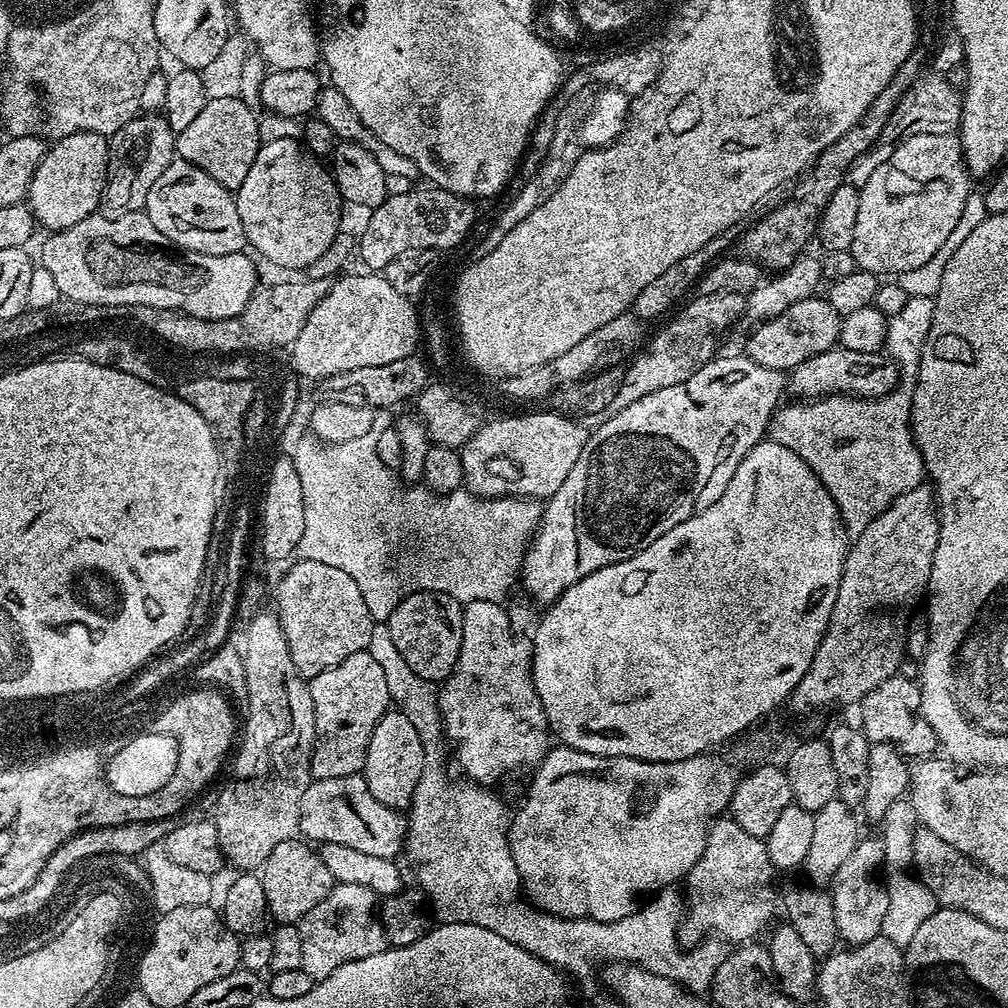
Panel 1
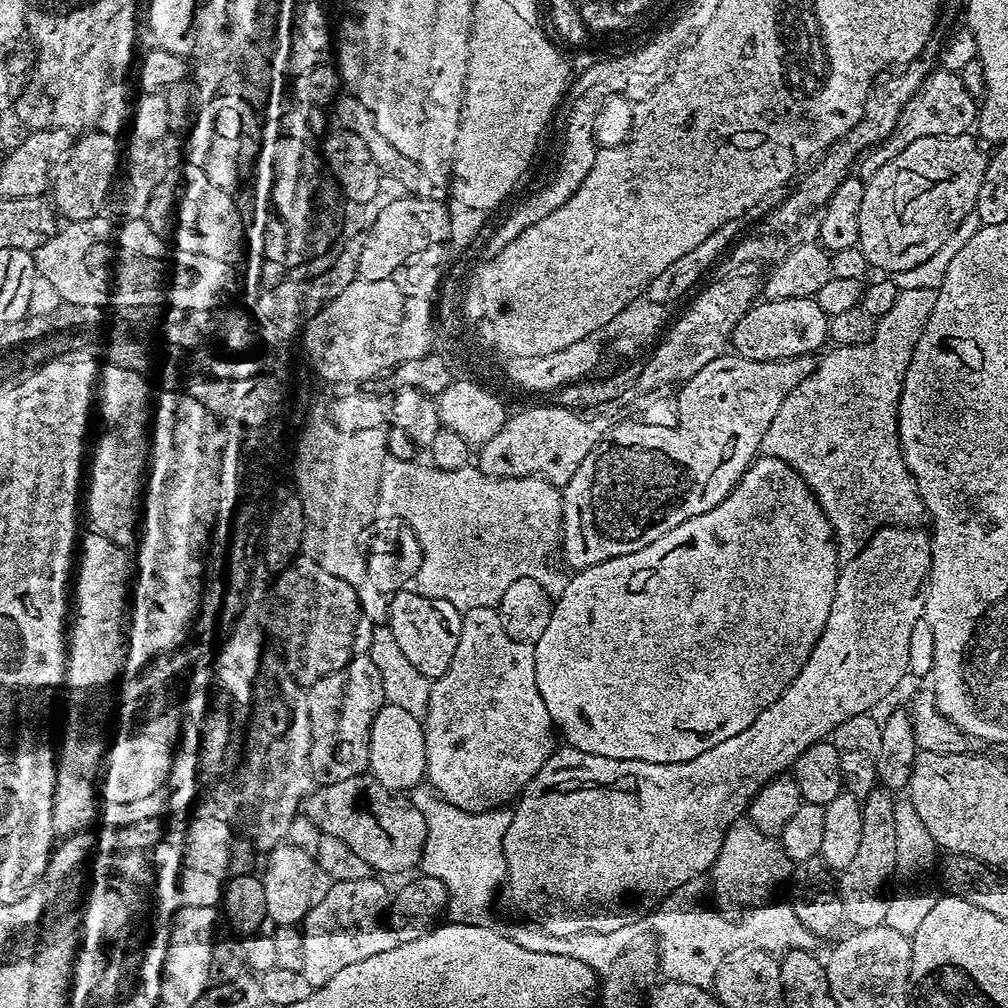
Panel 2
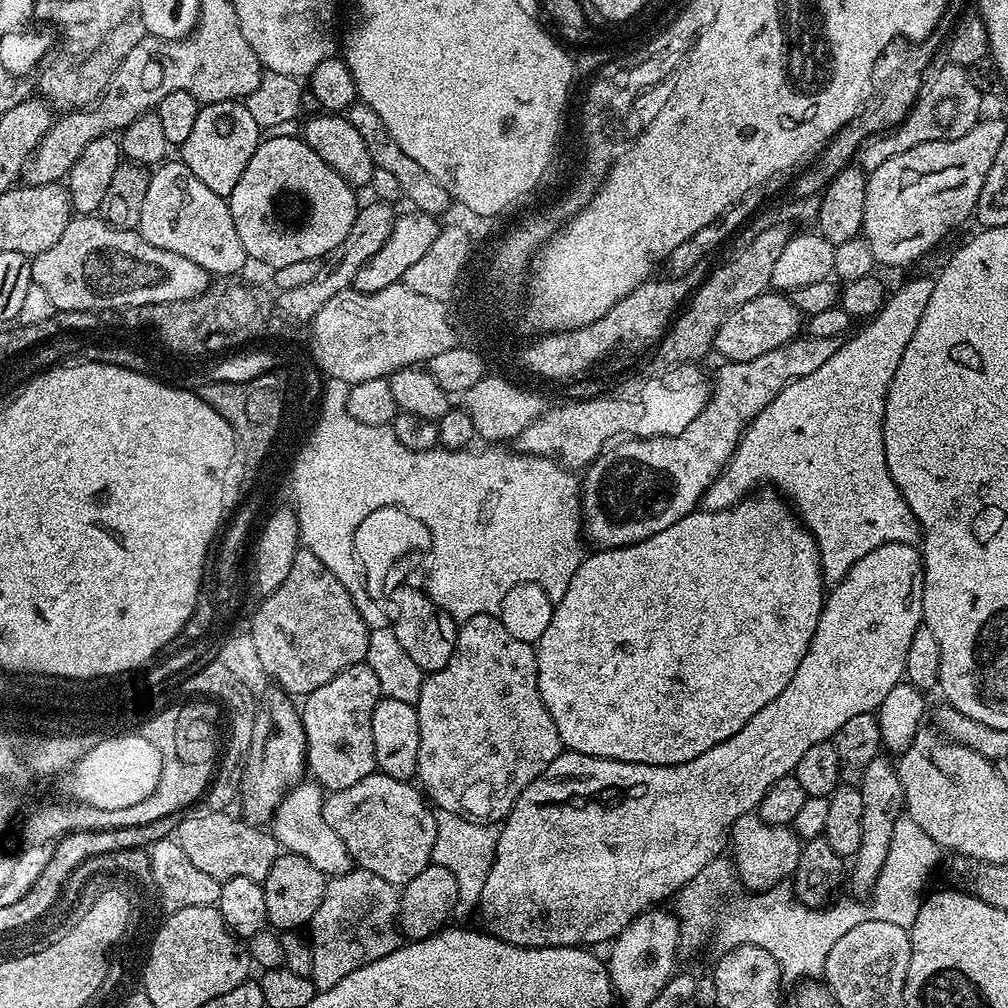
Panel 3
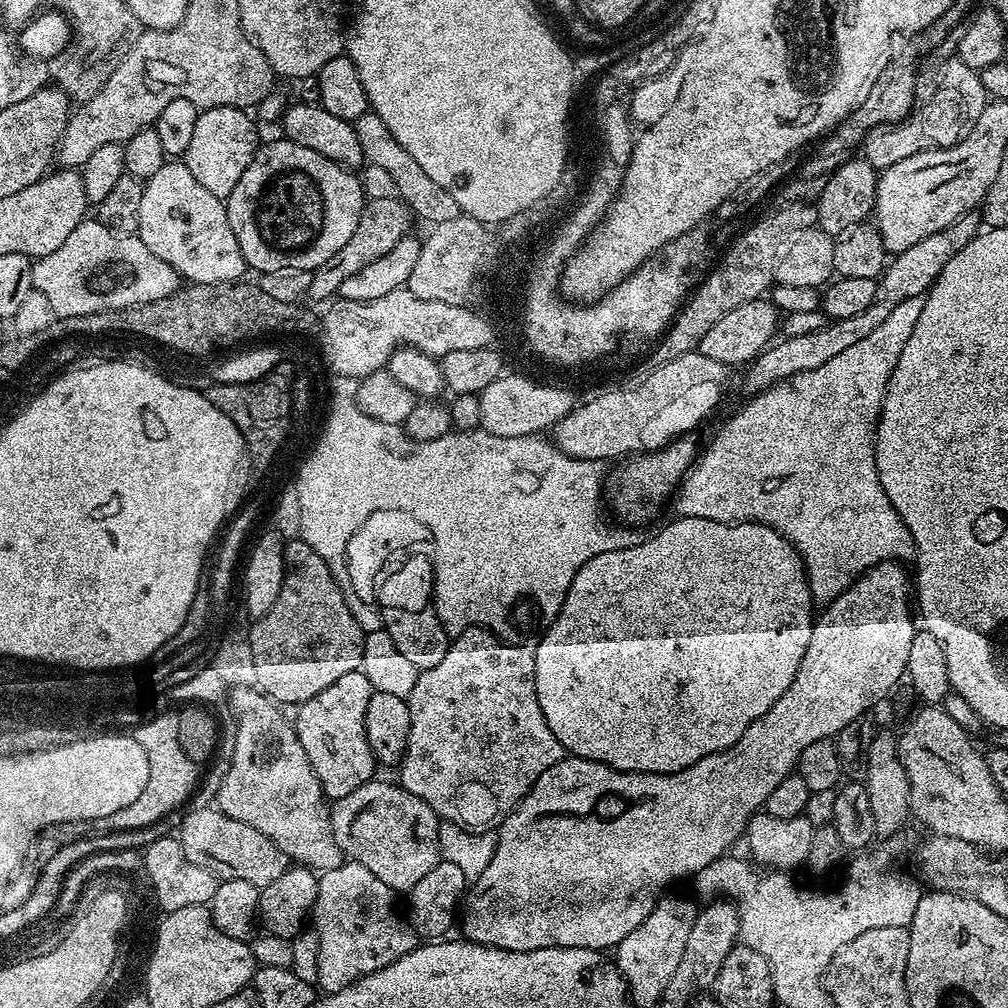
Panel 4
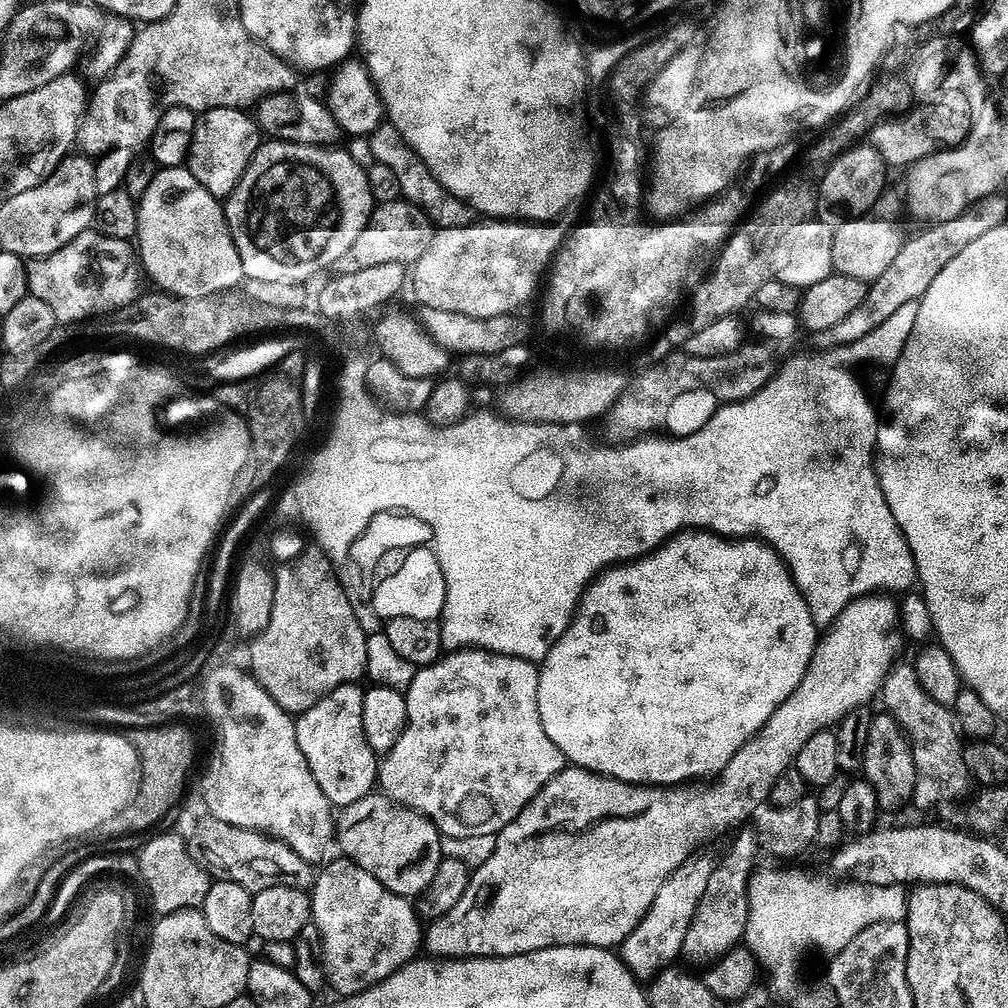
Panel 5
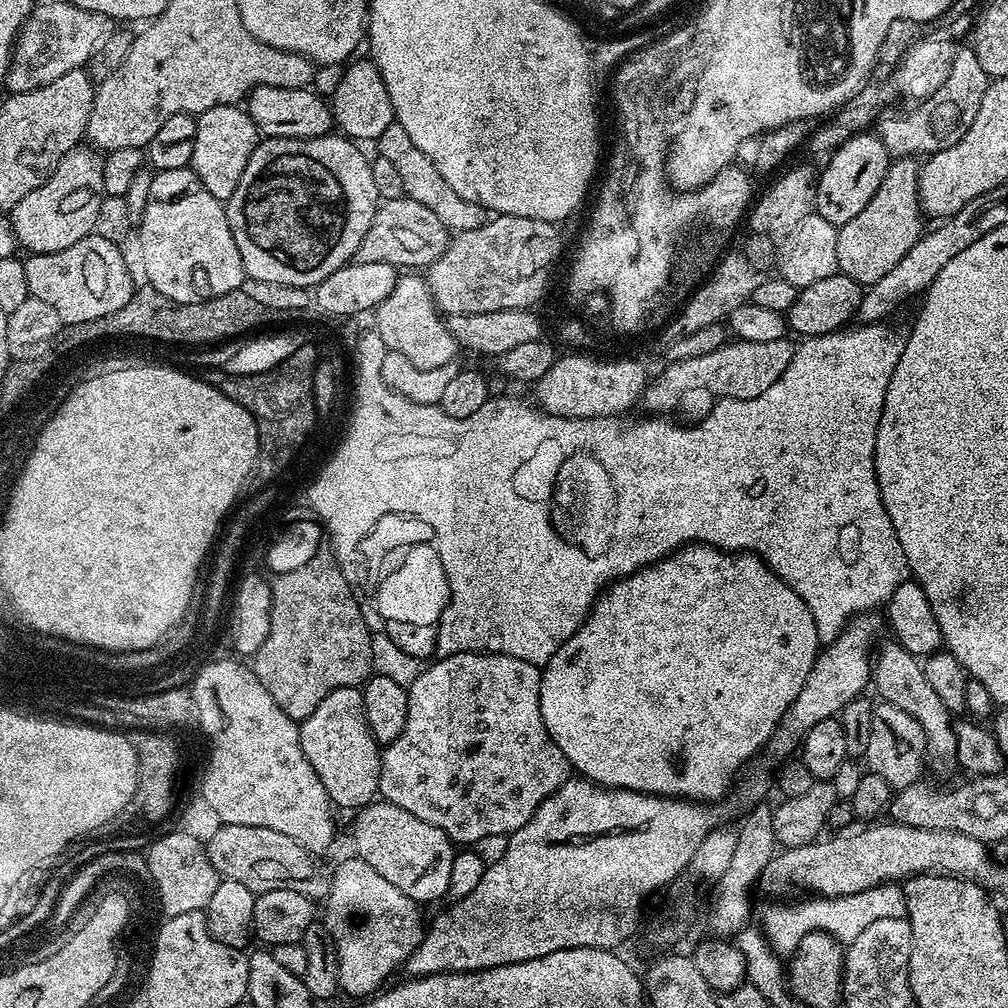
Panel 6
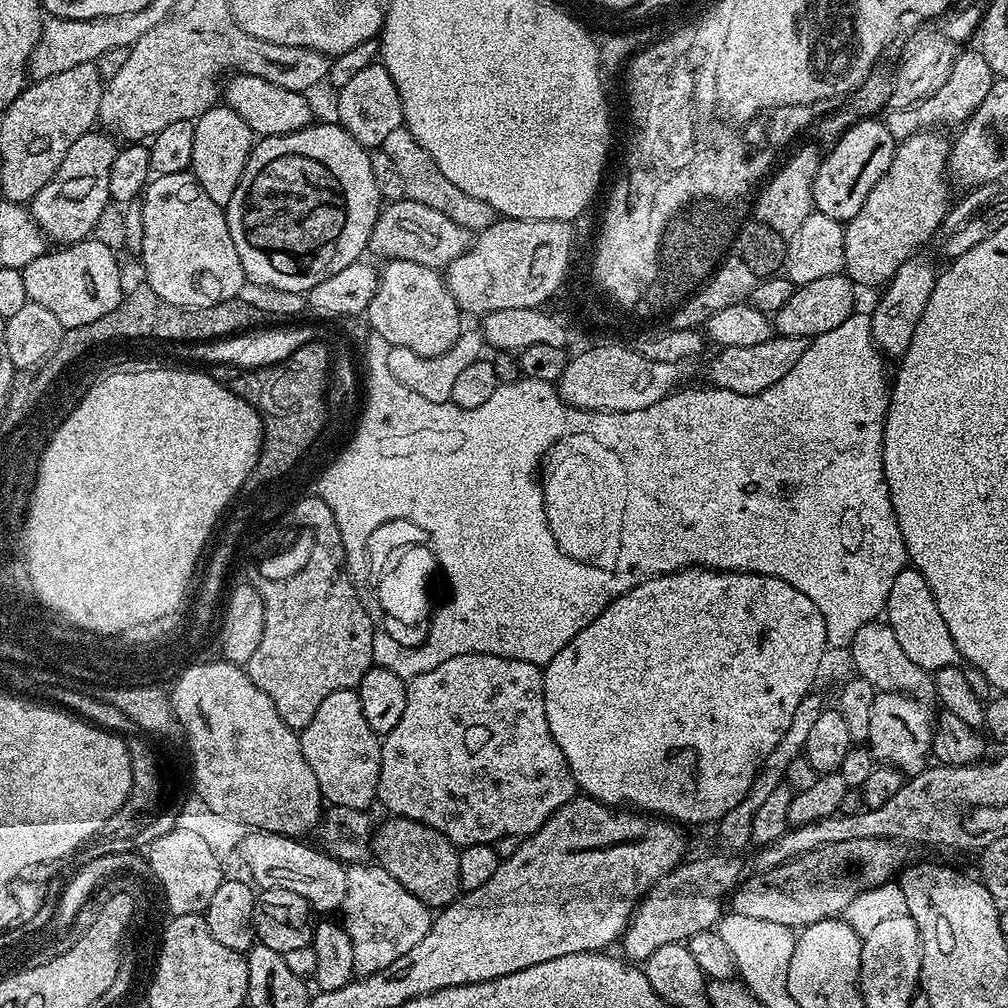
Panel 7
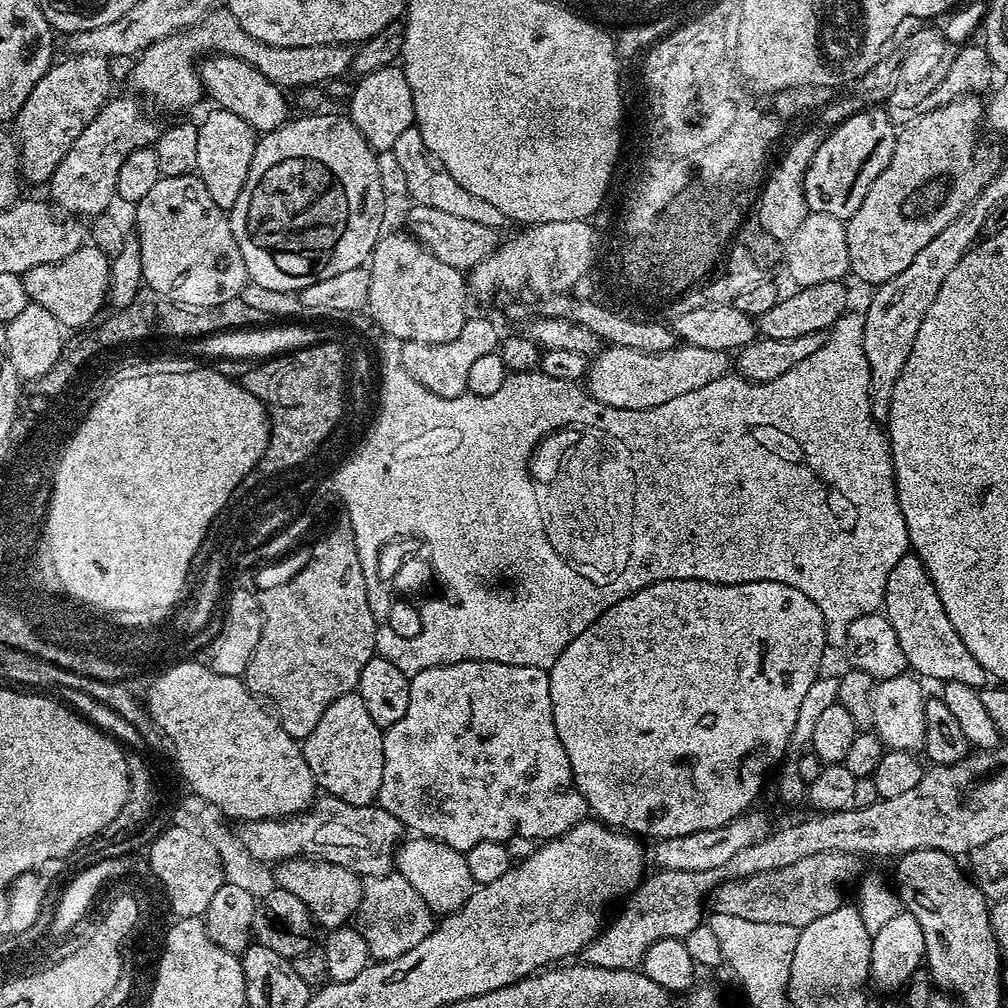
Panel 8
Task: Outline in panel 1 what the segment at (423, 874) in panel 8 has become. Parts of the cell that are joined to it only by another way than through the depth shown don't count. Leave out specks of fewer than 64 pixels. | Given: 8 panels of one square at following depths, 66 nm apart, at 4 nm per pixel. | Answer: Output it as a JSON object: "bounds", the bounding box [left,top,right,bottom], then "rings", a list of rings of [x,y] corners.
{"bounds":[299,774,408,860],"rings":[[[357,774],[346,778],[326,778],[313,780],[308,785],[306,794],[302,794],[300,803],[299,835],[305,841],[322,844],[341,844],[350,846],[350,850],[362,850],[362,854],[374,854],[374,858],[396,860],[406,844],[408,826],[405,817],[395,808],[382,806],[366,786],[363,775]]]}

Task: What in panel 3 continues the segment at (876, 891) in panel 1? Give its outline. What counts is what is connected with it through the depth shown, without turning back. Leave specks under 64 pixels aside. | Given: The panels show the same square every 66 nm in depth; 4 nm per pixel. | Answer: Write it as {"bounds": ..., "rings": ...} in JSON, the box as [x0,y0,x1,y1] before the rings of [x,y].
{"bounds":[850,754,905,890],"rings":[[[884,754],[875,756],[870,762],[870,766],[866,766],[866,774],[860,779],[858,787],[862,794],[860,845],[850,864],[850,880],[852,876],[853,886],[866,890],[875,883],[880,874],[886,860],[886,854],[890,850],[890,838],[894,834],[894,822],[905,811],[904,788],[900,785],[896,764]]]}

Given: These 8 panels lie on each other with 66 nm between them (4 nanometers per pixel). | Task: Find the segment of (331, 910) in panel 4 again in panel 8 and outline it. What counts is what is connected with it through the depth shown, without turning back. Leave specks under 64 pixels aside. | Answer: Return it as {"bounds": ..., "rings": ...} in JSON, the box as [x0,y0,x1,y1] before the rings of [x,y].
{"bounds":[354,875,434,962],"rings":[[[395,875],[369,876],[360,889],[360,909],[355,914],[354,924],[365,939],[369,957],[379,962],[402,958],[406,950],[414,950],[422,938],[432,933],[434,913],[428,909],[422,894],[418,894],[414,886],[398,882]]]}

